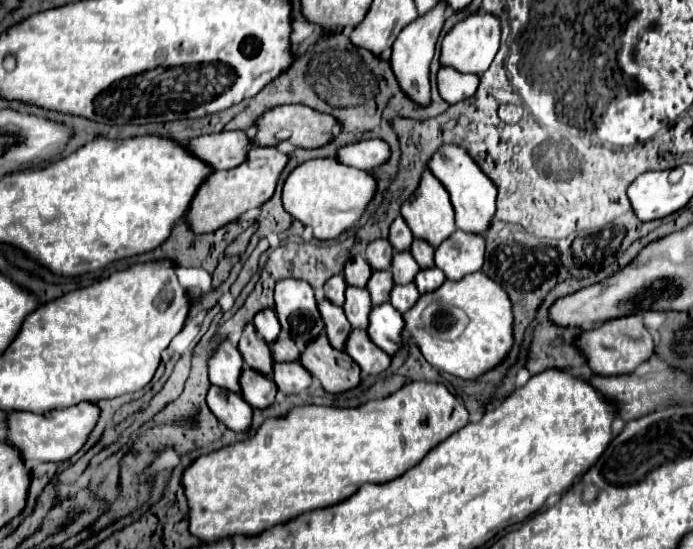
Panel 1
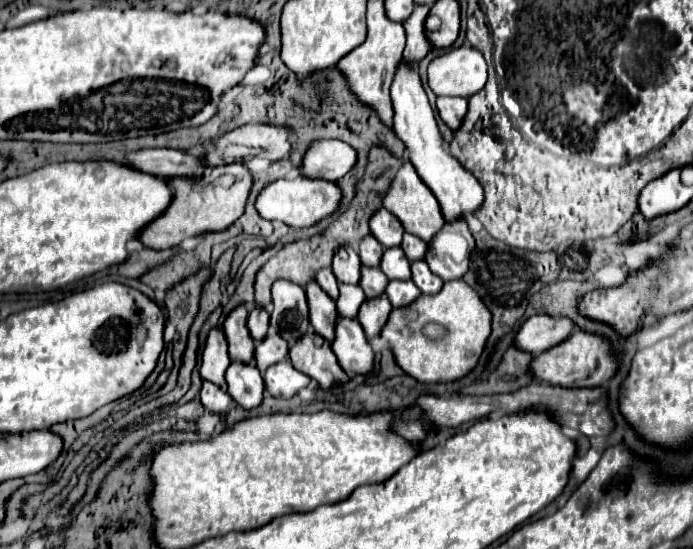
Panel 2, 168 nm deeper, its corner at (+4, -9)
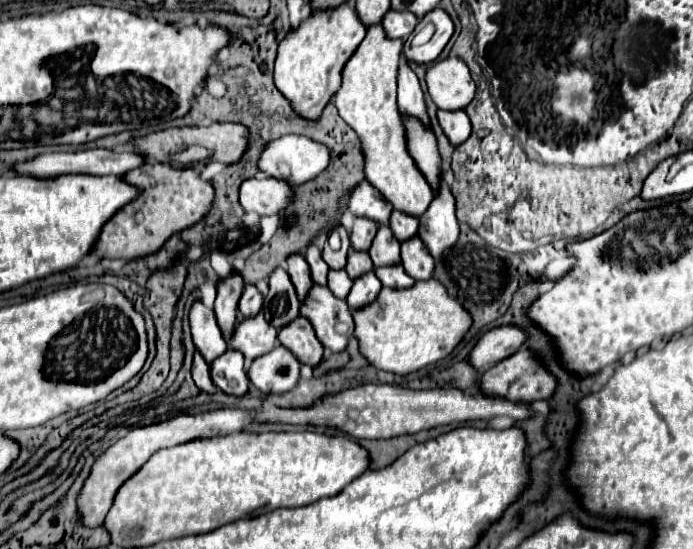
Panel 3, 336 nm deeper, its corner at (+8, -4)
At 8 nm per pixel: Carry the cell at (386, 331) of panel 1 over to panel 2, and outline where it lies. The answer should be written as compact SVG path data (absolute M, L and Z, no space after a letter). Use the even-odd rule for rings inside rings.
M380 294L376 298L368 298L364 300L364 304L358 310L358 320L364 328L364 332L368 336L378 336L380 328L386 324L388 314L390 314L392 306L386 294Z

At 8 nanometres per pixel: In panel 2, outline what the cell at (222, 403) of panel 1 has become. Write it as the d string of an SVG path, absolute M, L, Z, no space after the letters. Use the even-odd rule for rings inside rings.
M208 380L202 382L200 396L202 396L204 408L208 412L214 412L214 414L224 414L228 410L228 406L230 406L230 400L232 400L226 390L222 390L220 386L216 386L216 384L208 382Z

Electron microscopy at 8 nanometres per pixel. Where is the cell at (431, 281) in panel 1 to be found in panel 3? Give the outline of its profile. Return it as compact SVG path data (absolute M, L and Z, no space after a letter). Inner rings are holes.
M412 237L402 243L402 267L416 281L428 281L432 277L434 259L420 237Z

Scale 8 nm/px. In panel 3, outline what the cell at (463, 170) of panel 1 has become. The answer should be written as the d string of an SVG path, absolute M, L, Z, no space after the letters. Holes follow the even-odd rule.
M400 115L400 121L404 123L404 129L406 129L408 153L412 155L416 167L420 169L420 173L426 177L428 185L436 193L442 181L442 167L440 167L442 157L438 151L436 135L430 127L424 127L420 119L408 119L408 115Z

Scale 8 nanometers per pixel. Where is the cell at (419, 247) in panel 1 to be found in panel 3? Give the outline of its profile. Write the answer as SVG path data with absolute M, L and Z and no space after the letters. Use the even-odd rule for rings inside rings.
M394 211L392 213L392 219L390 219L390 229L394 231L394 235L396 235L398 241L406 241L406 239L416 237L418 223L420 221L416 217L406 215L406 213L400 213L400 211Z

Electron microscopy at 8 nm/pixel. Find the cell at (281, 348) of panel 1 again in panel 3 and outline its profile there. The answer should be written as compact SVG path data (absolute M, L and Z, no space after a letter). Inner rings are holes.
M262 313L238 321L230 345L244 353L246 363L250 365L260 355L272 351L278 343L278 331L264 319Z

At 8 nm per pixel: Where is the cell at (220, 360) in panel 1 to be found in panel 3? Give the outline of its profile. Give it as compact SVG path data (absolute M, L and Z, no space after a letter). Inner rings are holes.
M200 301L194 303L190 309L190 329L192 329L194 345L198 353L204 355L208 365L212 365L212 359L220 357L228 349L228 343L224 341L220 327L216 323L214 311Z

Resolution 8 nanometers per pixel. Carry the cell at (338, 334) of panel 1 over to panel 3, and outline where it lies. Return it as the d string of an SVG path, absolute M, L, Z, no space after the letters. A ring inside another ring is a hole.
M298 253L290 255L288 257L288 273L290 273L290 279L296 287L296 293L298 293L298 299L300 303L304 303L304 299L308 297L308 291L312 289L312 277L310 277L310 267L306 263L306 259Z

